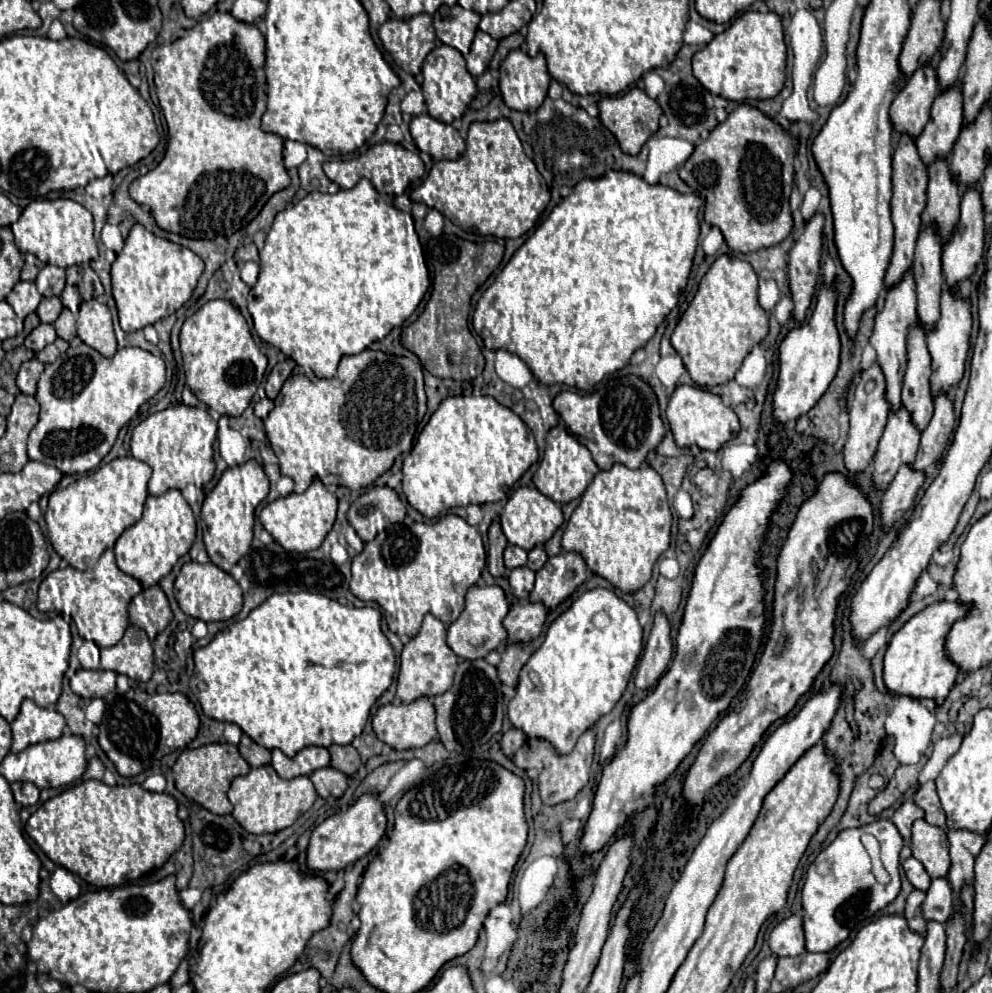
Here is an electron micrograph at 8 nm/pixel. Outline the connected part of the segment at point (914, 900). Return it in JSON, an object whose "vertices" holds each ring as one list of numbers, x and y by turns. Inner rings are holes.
{"vertices":[[913,890,911,896,907,898,907,906,905,906,905,920,907,920,909,928,913,932,919,932,921,936,925,936,925,926,927,926,927,922,923,920,923,914,921,914,923,898,925,898,925,892]]}

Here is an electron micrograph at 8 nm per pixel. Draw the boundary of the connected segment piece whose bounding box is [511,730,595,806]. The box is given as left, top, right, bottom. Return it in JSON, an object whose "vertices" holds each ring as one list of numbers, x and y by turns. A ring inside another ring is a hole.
{"vertices":[[587,730,579,738,579,742,575,744,573,752,569,752,567,756,557,756,549,742,533,738,533,740,527,740,515,752,515,756,511,760,519,768,537,768,537,770,541,770,539,778,537,778,539,780,539,796,541,796,541,802,545,806,551,806,551,804,559,804,559,802,575,798,575,794,589,782,591,762,593,762,593,746,595,746,595,730]]}

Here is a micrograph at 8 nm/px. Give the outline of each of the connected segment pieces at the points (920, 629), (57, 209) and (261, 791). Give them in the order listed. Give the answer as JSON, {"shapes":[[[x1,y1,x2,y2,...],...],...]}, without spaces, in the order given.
{"shapes":[[[941,600,915,614,899,632,895,632,885,652,885,672,883,672,885,686,895,694,943,700,951,692,959,674,959,668,945,654,945,638,953,622,965,618,969,610,971,606,959,600,953,602]],[[57,198,57,200,33,200,21,218,11,226,15,234,15,244,23,254,35,254,45,264,55,264,59,268,79,266,83,262,97,260,99,250,93,238,93,216,81,204]],[[273,766,253,768,247,776,239,776,231,782,229,802,233,804,233,818,251,834,275,834,291,826,299,814,307,812,317,798,315,786,307,776,283,780]]]}

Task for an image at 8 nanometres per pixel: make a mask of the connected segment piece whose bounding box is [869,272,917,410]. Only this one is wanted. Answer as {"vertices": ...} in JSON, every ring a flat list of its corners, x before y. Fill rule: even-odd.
{"vertices":[[907,272,907,276,903,276,903,280,899,280,899,284,895,284,895,288,887,290,885,300,883,300,883,308,875,316,873,334,871,334,871,340,869,340,871,346,877,350,877,360,883,368,883,374,885,374,885,380,887,380,887,400,891,404,891,410,901,406,901,382,903,382,903,372,905,372,905,364,907,364,905,336,907,336,907,328,915,320,917,320,915,278,913,278,913,272]]}

